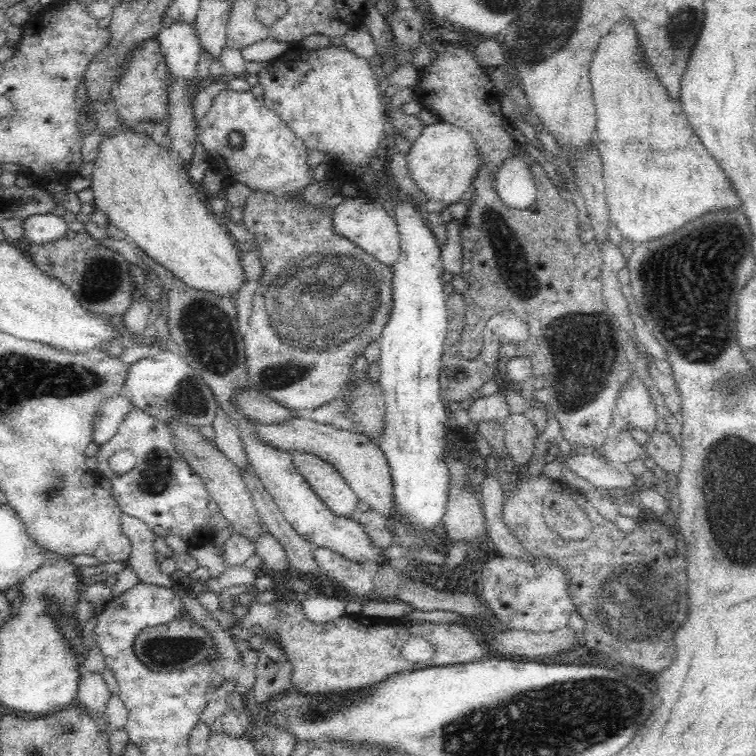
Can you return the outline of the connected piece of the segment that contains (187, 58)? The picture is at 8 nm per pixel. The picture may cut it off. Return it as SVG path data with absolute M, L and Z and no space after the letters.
M178 20L168 28L162 28L157 36L169 76L182 82L197 79L196 65L199 63L202 47L195 25Z

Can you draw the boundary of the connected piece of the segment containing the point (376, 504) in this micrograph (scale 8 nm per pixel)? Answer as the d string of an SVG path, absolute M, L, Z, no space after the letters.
M296 417L284 420L282 424L256 424L256 435L258 440L270 444L270 447L278 451L286 451L290 455L306 453L320 457L334 466L359 500L369 504L370 510L379 512L386 521L392 516L391 512L395 513L393 482L388 460L379 444L364 434L336 429L331 425L318 424L311 419L302 420Z

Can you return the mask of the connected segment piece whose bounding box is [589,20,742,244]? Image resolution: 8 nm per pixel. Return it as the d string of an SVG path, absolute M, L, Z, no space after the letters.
M624 20L602 38L589 66L591 99L597 116L595 144L601 156L606 206L609 217L623 238L642 244L672 232L672 228L714 210L742 208L722 167L706 150L690 126L678 98L669 98L653 70L646 68L634 26Z

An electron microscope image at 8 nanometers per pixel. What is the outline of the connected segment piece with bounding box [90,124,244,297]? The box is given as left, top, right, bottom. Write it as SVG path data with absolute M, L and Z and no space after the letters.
M118 124L115 131L108 133L108 137L99 143L97 156L93 160L93 173L90 176L90 180L92 182L90 188L94 191L93 203L95 206L106 214L109 222L118 228L118 230L124 231L125 237L131 240L137 248L146 253L150 258L153 258L158 264L167 268L175 278L179 278L186 286L191 286L196 290L205 290L206 292L225 294L232 297L238 292L244 281L244 271L242 271L242 261L240 261L242 252L238 248L237 242L230 237L227 227L222 224L219 217L210 211L210 207L203 197L202 192L194 189L187 170L184 169L183 165L170 157L169 148L154 142L145 132L136 132L134 127L127 128L123 124Z

